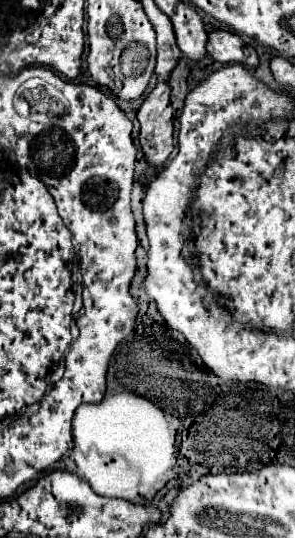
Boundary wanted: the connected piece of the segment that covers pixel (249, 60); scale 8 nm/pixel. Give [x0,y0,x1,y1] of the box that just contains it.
[207,29,257,67]

